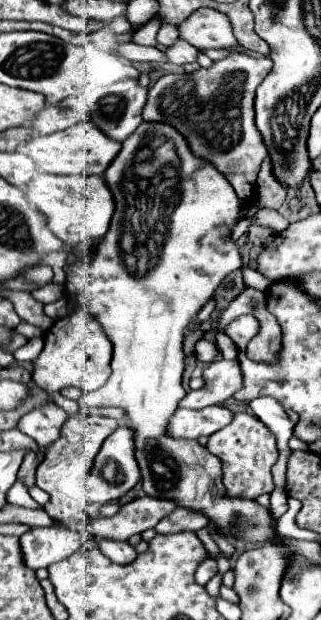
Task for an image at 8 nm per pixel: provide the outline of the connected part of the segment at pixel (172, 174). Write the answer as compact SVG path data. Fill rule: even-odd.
M146 123L122 143L120 153L104 173L110 191L114 193L116 211L108 233L98 243L92 259L84 265L70 265L66 269L68 279L78 289L80 303L86 299L86 311L92 313L102 325L104 333L112 341L112 375L108 383L82 397L84 407L96 409L104 405L122 407L128 413L126 425L136 433L136 459L142 471L142 487L148 495L160 499L174 499L188 509L204 511L204 515L226 533L244 541L266 543L278 535L272 531L272 517L266 507L248 499L226 499L220 475L220 459L212 455L198 441L180 441L164 435L170 415L176 411L178 401L186 395L182 387L182 373L186 367L184 357L184 329L196 317L196 313L212 299L224 277L242 265L238 245L232 241L232 227L246 215L240 197L228 179L212 167L212 163L196 157L188 147L188 141L166 123ZM150 143L174 143L174 159L166 163L156 161L156 151Z

